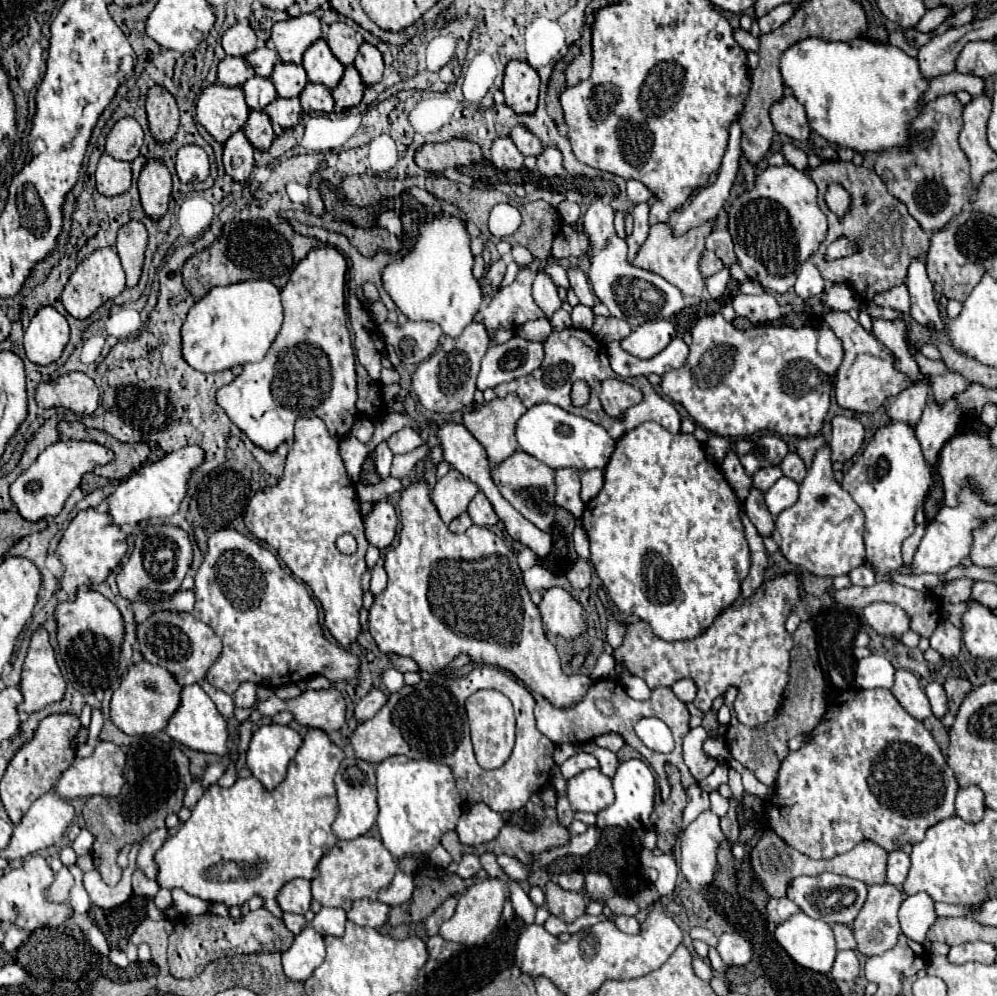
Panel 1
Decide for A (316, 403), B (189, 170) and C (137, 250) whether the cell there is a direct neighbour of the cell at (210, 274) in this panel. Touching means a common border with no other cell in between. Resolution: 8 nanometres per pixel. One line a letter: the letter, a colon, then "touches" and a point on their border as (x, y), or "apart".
A: touches (296, 264)
B: apart
C: apart

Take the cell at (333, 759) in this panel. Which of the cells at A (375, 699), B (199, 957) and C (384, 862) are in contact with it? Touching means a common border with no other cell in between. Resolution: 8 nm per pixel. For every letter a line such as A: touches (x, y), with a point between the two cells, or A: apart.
A: apart
B: touches (271, 912)
C: touches (321, 860)

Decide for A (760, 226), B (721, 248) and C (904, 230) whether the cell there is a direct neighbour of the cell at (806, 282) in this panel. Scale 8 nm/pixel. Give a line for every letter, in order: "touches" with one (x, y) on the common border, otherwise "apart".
A: touches (799, 272)
B: apart
C: touches (818, 269)

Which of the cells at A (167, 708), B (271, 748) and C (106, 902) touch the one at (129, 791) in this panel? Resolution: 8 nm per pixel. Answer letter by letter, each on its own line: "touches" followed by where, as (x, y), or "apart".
A: touches (149, 734)
B: apart
C: touches (105, 882)

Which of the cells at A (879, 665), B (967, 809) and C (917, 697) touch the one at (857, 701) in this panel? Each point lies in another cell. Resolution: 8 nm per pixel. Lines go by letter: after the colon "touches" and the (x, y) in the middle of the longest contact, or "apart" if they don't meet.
A: touches (872, 688)
B: touches (954, 801)
C: touches (904, 708)

